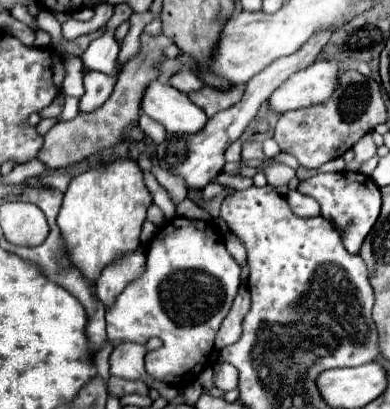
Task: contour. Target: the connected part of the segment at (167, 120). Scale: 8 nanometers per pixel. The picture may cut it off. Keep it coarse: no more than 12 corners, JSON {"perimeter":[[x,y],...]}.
{"perimeter":[[148,85],[142,111],[176,135],[196,133],[206,113],[186,93]]}

